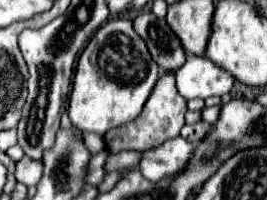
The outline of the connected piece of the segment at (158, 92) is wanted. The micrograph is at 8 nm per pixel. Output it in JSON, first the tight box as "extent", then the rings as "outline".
{"extent":[104,74,188,152],"outline":[[[162,74],[156,82],[156,88],[152,90],[152,96],[148,98],[148,104],[144,104],[144,112],[134,122],[128,122],[120,128],[112,128],[110,132],[106,132],[104,142],[112,152],[122,152],[122,150],[146,152],[148,148],[158,148],[160,144],[164,144],[164,140],[176,138],[180,134],[182,126],[186,124],[186,120],[184,120],[186,104],[188,102],[176,92],[174,76]]]}

